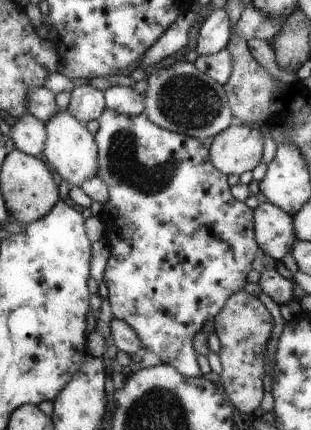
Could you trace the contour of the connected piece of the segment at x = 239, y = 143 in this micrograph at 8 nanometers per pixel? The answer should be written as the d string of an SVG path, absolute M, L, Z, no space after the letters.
M235 122L214 136L210 153L212 165L216 169L226 173L228 176L240 176L245 171L252 171L260 163L260 159L262 159L262 141L260 141L258 131L252 131L250 127L246 127L246 124Z

